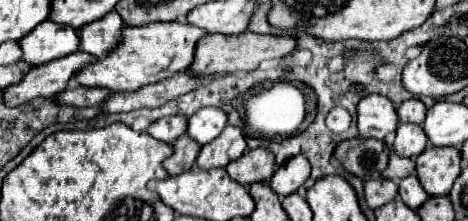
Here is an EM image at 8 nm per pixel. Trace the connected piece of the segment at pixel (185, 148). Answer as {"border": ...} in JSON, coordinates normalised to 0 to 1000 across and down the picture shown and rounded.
{"border":[[[393,606],[376,633],[372,697],[363,715],[355,715],[350,760],[359,769],[363,796],[389,787],[389,778],[397,778],[415,751],[419,715],[423,715],[423,688],[427,688],[427,652],[419,633],[410,633],[402,606]]]}

